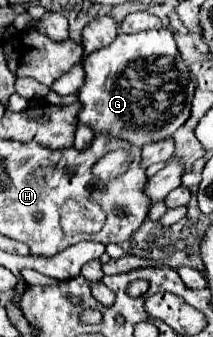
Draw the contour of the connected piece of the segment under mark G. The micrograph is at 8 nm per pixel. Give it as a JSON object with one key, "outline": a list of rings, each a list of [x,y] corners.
{"outline":[[[169,28],[117,34],[109,46],[89,54],[83,60],[83,68],[87,76],[77,92],[83,104],[79,122],[91,126],[95,132],[111,132],[135,146],[143,146],[173,136],[189,118],[195,86]]]}

